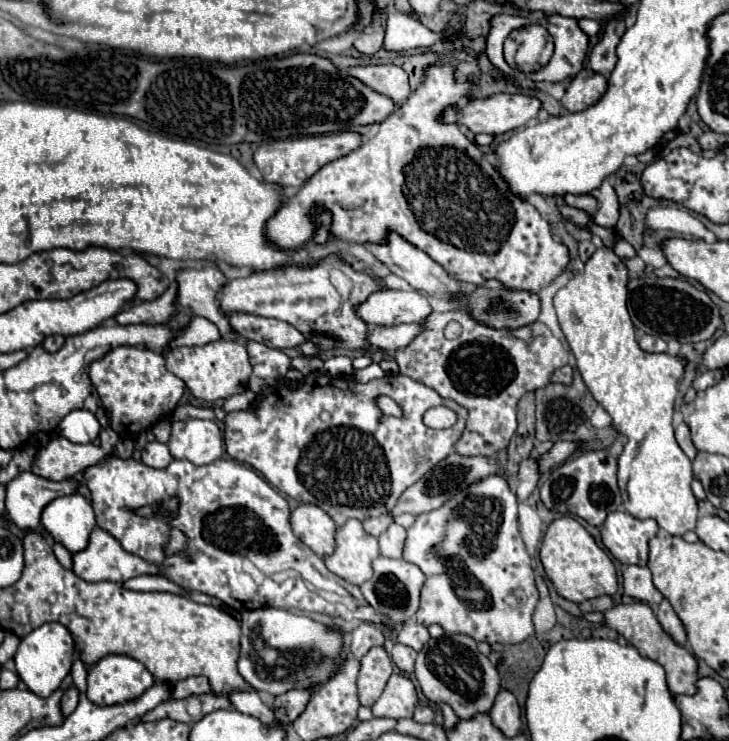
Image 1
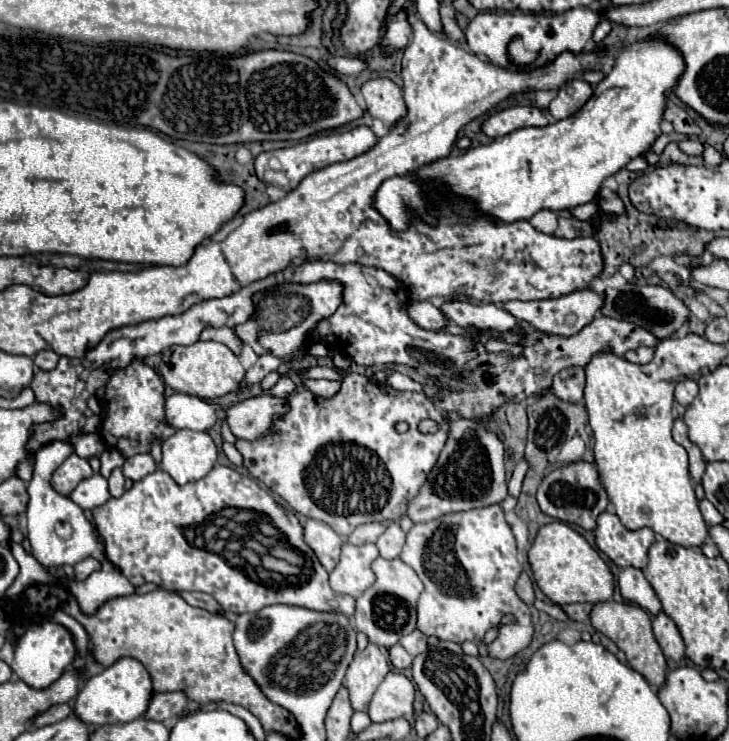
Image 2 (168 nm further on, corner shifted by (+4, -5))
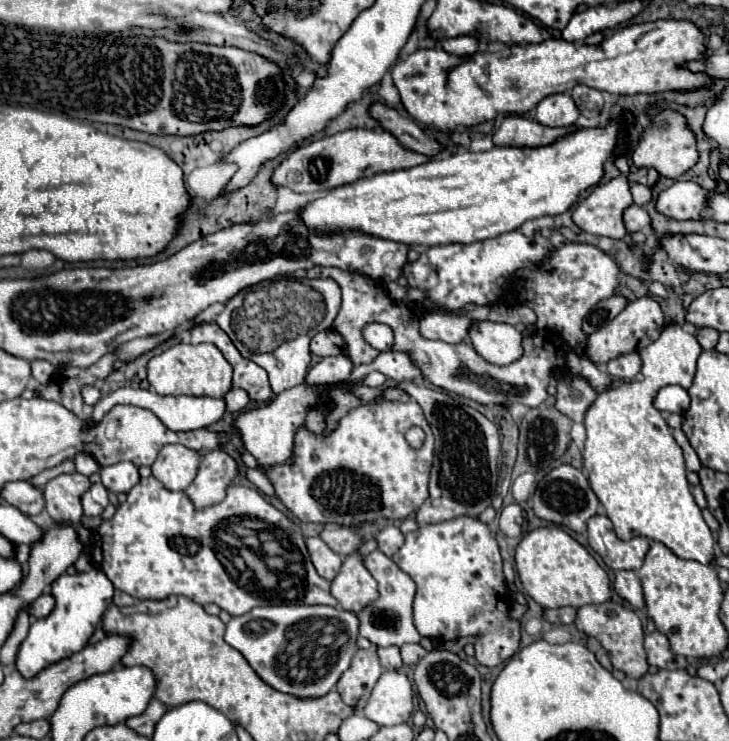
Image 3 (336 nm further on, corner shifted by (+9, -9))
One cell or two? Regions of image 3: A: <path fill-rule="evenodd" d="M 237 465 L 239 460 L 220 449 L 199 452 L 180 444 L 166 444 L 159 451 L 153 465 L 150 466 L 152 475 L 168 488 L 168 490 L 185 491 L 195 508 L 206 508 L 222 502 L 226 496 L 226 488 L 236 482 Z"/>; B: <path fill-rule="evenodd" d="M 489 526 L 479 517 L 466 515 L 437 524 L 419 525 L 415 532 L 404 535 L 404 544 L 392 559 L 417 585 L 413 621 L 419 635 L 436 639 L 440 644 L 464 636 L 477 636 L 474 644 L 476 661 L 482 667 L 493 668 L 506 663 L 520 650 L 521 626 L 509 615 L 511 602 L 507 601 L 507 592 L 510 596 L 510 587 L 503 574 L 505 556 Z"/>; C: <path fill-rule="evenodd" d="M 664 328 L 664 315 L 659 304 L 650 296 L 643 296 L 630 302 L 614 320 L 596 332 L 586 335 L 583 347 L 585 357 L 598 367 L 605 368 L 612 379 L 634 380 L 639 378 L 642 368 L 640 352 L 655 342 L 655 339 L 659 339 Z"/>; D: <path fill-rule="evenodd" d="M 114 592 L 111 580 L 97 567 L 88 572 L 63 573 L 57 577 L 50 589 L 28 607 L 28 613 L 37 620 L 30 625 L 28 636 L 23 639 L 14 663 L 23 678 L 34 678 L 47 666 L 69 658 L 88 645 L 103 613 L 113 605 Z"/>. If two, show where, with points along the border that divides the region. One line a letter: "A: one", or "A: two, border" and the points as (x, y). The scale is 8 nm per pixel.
A: two, border (203, 452), (198, 464), (198, 470), (184, 490)
B: one
C: two, border (639, 353), (631, 351), (613, 357), (605, 367)
D: two, border (49, 590), (55, 602), (54, 607), (50, 613), (37, 619)

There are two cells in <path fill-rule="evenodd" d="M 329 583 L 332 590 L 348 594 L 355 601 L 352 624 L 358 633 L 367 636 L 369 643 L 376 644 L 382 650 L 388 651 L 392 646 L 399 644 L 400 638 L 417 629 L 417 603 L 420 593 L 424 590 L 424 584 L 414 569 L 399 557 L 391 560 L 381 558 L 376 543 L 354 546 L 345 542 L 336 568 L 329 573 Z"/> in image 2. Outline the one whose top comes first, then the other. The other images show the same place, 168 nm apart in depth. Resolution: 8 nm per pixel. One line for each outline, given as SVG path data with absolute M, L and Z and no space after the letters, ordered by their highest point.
M345 542L336 568L329 573L332 590L348 594L353 600L358 599L376 581L371 566L378 555L376 543L354 546Z
M399 557L387 560L378 558L372 562L372 571L376 575L374 585L355 599L355 611L352 624L358 633L367 636L367 641L376 644L384 651L399 644L400 638L417 629L417 603L424 584L414 569Z

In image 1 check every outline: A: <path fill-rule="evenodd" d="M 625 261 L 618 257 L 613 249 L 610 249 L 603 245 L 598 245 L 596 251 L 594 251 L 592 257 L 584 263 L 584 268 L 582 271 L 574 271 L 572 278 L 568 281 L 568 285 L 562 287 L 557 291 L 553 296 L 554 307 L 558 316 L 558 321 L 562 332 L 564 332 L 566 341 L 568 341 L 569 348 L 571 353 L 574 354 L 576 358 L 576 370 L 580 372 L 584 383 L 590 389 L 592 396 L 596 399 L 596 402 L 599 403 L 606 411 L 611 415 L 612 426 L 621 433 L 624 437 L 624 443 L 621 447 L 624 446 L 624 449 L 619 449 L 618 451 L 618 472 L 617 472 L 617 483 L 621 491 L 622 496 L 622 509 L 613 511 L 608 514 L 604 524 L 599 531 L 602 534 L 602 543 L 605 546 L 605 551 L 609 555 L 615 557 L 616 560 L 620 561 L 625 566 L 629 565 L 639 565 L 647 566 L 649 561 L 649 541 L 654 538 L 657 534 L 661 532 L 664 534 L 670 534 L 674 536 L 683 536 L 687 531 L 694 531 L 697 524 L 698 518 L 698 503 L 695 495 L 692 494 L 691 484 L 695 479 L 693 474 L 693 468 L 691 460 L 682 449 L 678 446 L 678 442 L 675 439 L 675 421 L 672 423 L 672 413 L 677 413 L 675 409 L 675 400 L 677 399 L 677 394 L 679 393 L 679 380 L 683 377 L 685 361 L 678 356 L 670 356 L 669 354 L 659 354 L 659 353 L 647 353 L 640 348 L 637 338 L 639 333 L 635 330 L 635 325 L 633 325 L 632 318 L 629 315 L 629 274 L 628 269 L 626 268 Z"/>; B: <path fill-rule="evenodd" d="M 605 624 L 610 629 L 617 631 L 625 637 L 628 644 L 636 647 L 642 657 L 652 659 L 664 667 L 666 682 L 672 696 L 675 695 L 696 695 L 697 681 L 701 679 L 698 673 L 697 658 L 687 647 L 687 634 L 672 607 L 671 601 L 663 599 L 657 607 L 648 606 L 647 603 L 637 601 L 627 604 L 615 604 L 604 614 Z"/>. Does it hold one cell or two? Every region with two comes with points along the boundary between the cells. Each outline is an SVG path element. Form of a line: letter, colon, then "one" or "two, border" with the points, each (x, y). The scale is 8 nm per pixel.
A: two, border (622, 509), (637, 518), (651, 518), (661, 531)
B: two, border (655, 609), (654, 613), (659, 624), (677, 642), (686, 646)

